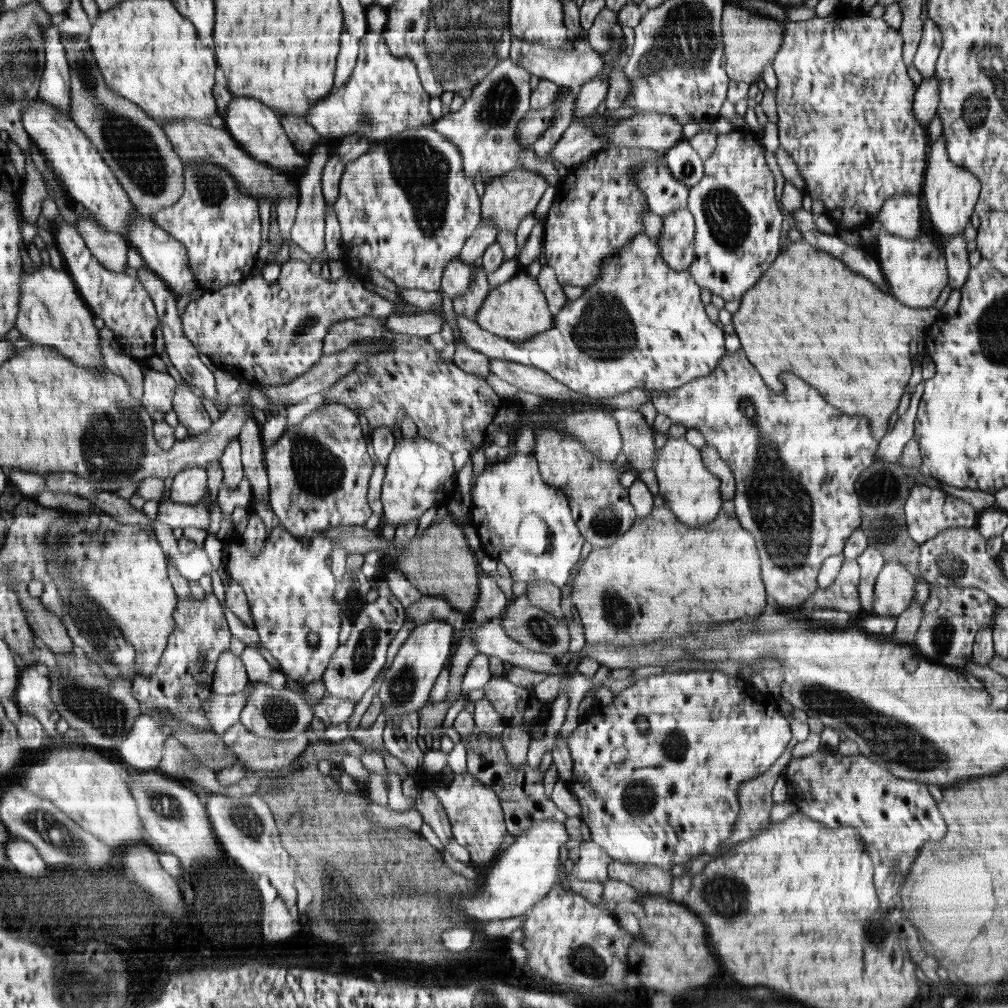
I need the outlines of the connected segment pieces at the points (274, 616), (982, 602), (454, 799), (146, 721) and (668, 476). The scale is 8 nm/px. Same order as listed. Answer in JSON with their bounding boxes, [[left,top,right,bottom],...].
[[223,524,344,688],[913,584,998,672],[414,769,509,864],[118,713,165,772],[654,435,722,528]]

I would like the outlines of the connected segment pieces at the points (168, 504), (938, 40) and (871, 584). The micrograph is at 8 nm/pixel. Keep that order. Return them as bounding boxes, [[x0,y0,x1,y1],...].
[[156,499,212,532],[913,17,942,78],[857,545,885,615]]

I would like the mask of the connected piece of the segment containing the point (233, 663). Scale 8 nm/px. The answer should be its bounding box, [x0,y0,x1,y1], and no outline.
[212,650,248,695]

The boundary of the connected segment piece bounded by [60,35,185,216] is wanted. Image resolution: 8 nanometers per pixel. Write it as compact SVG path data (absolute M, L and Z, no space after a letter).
M60 35L60 42L66 49L66 60L68 60L68 69L70 69L71 116L75 126L84 131L86 136L92 140L93 146L101 153L105 163L113 170L113 174L117 176L122 187L128 193L130 201L144 216L157 214L158 210L174 205L185 192L184 161L175 151L163 128L149 118L137 104L121 98L116 92L110 90L110 86L106 84L106 80L98 68L97 59L94 58L88 40L84 41L78 36L77 38L68 38L68 36Z

